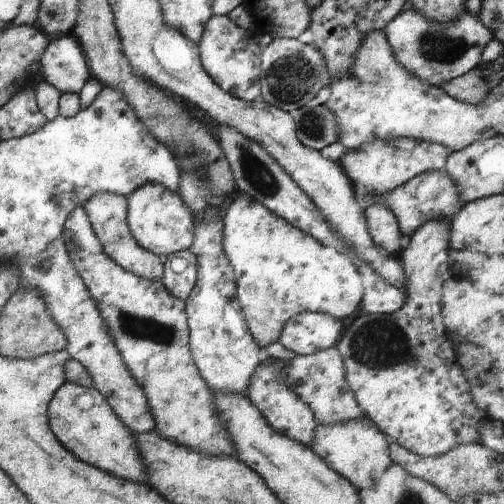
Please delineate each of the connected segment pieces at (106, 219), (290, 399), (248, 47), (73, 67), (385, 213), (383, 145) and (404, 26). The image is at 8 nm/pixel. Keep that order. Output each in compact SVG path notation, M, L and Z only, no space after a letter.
M98 193L91 196L84 204L93 231L96 233L104 252L123 269L139 277L160 281L163 275L164 259L142 248L130 232L128 218L128 199L124 195Z
M270 356L264 357L264 360L254 369L254 374L249 378L247 397L276 432L303 444L304 447L309 449L313 447L313 432L318 422L310 407L287 383L287 368L283 360Z
M212 15L197 44L202 66L212 80L224 92L245 101L262 100L259 80L264 47L258 44L256 34L255 30L249 31L235 25L228 15Z
M72 33L51 40L41 63L45 81L61 94L79 94L92 76L83 48Z
M376 203L368 207L365 212L368 232L372 240L388 254L399 256L402 251L400 238L401 230L396 215L386 205Z
M393 138L374 140L360 148L347 150L338 161L343 165L352 186L364 187L368 195L385 195L419 174L441 171L445 168L450 153L451 150L440 143L413 138Z
M411 9L398 13L384 27L383 33L391 46L394 60L424 84L435 87L482 67L482 50L494 41L492 31L469 11L455 21L437 23Z

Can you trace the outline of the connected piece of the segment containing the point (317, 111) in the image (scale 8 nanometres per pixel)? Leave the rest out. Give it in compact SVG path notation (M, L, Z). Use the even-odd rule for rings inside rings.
M324 103L314 108L299 108L290 116L294 119L298 140L308 148L320 151L324 146L339 142L335 114Z

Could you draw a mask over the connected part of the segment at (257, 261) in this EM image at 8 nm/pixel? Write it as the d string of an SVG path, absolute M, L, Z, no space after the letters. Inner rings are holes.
M237 191L223 216L223 247L235 272L237 299L254 342L265 346L279 340L284 325L298 313L326 313L342 320L358 310L363 295L362 277L354 263L331 246L296 228L250 195Z

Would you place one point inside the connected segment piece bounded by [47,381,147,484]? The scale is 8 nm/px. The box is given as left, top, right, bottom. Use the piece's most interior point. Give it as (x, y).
(80, 417)

